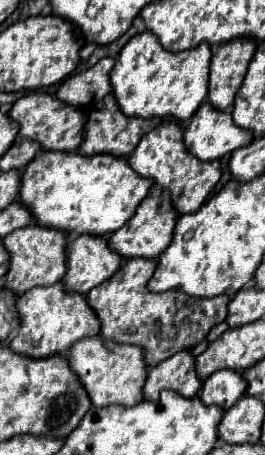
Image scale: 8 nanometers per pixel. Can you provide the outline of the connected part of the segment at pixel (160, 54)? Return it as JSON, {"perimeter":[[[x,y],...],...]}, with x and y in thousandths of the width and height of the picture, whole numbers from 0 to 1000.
{"perimeter":[[[566,70],[506,79],[453,114],[415,158],[423,202],[445,237],[483,259],[657,259],[702,268],[777,220],[777,163],[792,141],[792,101],[642,119]]]}

